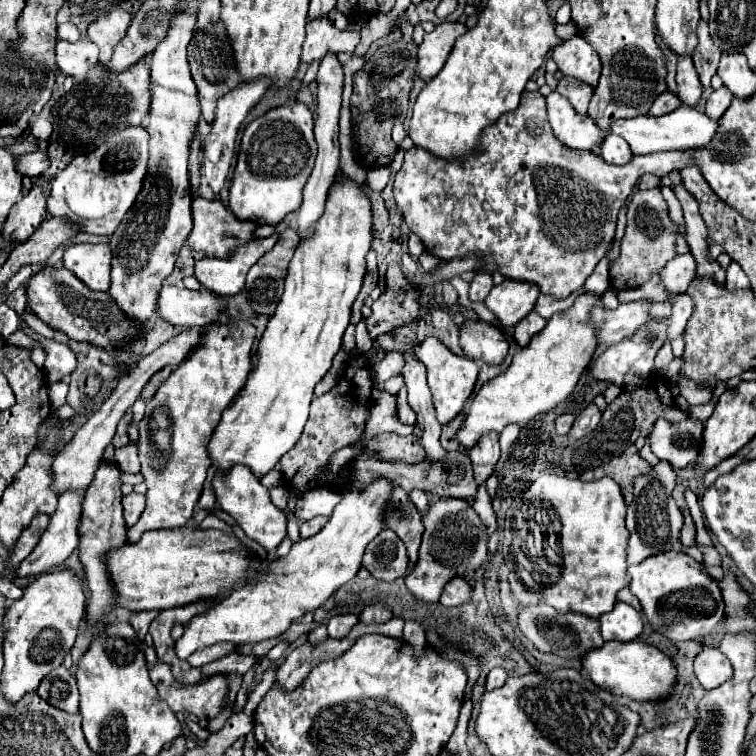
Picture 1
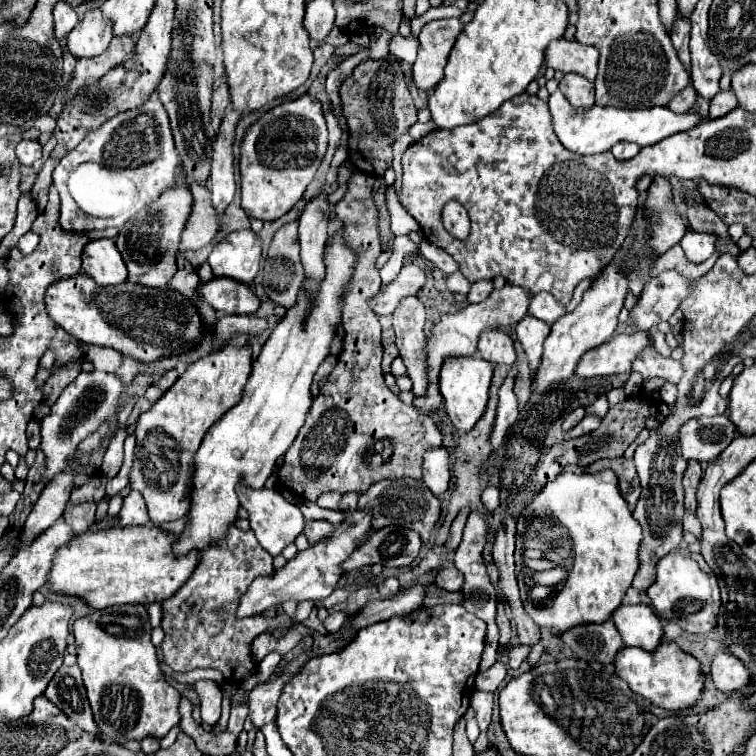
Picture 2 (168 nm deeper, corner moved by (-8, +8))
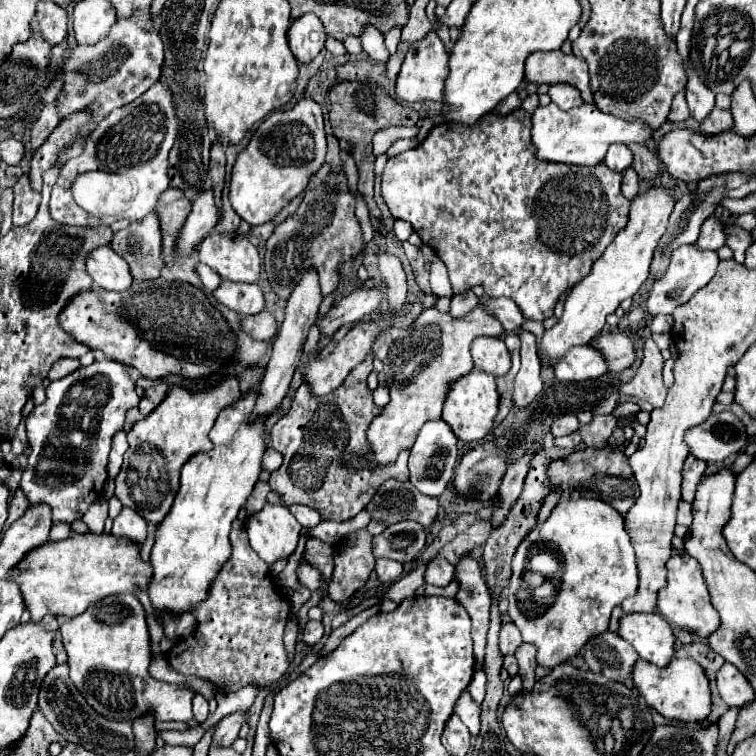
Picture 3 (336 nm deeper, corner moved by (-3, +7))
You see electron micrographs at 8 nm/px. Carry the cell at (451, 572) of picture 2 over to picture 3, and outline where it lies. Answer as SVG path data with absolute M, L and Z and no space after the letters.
M435 556L429 564L427 564L427 572L425 572L425 582L433 584L433 586L447 586L453 578L455 568L441 556Z

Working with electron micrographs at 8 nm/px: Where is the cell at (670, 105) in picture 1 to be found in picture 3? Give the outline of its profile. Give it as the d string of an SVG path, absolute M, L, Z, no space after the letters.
M681 90L681 92L673 98L669 122L685 122L687 118L689 118L689 110L687 110L687 102L685 102L685 92Z

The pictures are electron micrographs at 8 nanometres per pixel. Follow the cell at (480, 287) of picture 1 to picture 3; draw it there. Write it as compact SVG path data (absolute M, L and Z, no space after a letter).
M467 290L465 294L457 294L451 298L451 306L449 306L449 314L453 318L463 318L465 314L469 314L473 308L477 306L477 296Z

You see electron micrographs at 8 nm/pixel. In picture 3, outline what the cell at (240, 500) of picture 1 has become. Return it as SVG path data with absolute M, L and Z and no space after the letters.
M271 506L247 518L247 534L251 548L269 566L279 558L289 558L299 542L301 524L285 506Z

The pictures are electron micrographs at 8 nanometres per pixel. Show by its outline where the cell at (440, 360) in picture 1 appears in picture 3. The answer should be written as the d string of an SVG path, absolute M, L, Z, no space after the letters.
M475 368L473 374L467 374L465 378L461 378L461 382L455 382L453 390L449 390L449 398L445 400L443 406L443 420L451 426L459 440L471 444L483 440L495 428L497 412L499 412L499 392L495 378Z

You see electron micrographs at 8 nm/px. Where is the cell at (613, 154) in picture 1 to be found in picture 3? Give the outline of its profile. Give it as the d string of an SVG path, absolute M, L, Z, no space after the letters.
M613 144L613 146L609 146L607 156L605 156L605 164L611 170L625 172L627 168L631 168L631 162L633 162L633 154L631 154L631 150L625 144Z

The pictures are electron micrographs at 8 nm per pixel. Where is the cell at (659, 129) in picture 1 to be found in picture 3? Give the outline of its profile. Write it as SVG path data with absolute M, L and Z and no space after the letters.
M551 102L549 106L539 106L533 112L531 124L531 142L539 160L575 166L597 166L599 162L603 162L605 152L613 142L649 142L653 138L653 132L649 130L649 126L641 124L641 120L627 122L623 118L601 112L593 104L583 104L579 108L563 112Z

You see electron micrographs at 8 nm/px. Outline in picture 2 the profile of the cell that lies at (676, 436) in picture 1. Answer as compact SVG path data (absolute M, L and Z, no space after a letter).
M716 415L716 417L698 417L698 419L688 419L678 433L678 441L682 447L684 459L696 459L700 463L710 463L714 461L734 439L736 431L734 425L726 415Z

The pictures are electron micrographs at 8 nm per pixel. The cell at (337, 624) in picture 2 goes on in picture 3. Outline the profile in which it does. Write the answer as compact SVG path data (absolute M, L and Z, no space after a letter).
M313 620L307 622L305 628L303 628L303 642L307 646L315 646L315 644L321 642L321 638L323 638L323 624L321 622L313 622Z

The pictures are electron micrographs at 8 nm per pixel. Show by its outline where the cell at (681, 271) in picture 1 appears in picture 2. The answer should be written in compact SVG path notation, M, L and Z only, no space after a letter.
M686 231L680 245L682 245L682 249L686 253L686 259L690 263L702 263L714 253L714 241L716 241L716 237L712 237L712 235Z

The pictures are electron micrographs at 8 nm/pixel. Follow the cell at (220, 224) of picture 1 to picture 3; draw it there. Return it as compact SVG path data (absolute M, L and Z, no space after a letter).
M177 188L165 190L157 200L155 214L161 224L161 236L163 236L161 248L165 262L169 262L173 256L173 242L177 240L177 230L181 230L181 222L185 222L185 218L189 216L189 206L191 202Z

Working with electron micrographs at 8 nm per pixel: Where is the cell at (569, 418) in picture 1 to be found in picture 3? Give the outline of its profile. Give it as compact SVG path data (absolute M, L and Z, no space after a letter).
M563 414L551 424L551 434L553 436L567 436L573 434L579 428L579 420L575 414Z

